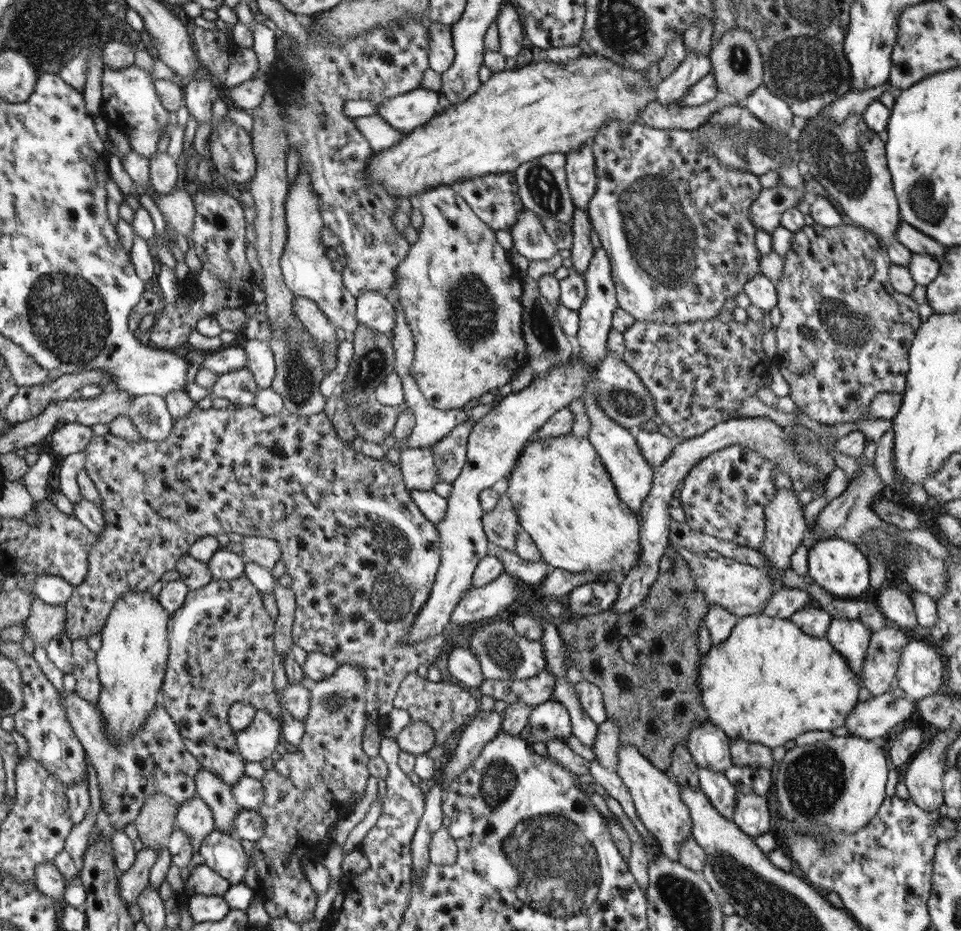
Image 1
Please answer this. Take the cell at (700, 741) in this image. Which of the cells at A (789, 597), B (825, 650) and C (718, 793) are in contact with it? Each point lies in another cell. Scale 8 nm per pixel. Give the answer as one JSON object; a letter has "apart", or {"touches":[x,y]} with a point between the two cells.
{"A":"apart","B":{"touches":[720,728]},"C":{"touches":[710,770]}}

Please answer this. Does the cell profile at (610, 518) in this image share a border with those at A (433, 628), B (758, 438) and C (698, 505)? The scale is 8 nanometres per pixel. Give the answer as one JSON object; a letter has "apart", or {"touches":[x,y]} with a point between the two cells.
{"A":{"touches":[527,443]},"B":{"touches":[639,543]},"C":"apart"}

